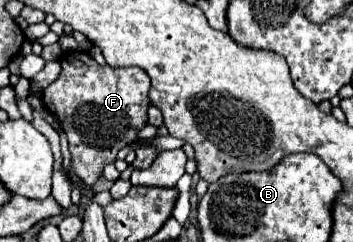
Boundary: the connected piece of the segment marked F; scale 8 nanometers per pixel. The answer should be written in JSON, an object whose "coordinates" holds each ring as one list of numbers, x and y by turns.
{"coordinates":[[85,51,63,53,59,63,61,63,59,79,43,91,43,105,59,119,59,125,63,127,69,139,69,151,73,155,73,171,81,175,81,179,87,185,93,185,101,177,103,165,113,163,117,151,131,145,137,139,137,131,147,125,147,109,149,109,147,91,151,87,151,81,141,67,123,67,123,69,119,67,113,69,109,65,101,67]]}

